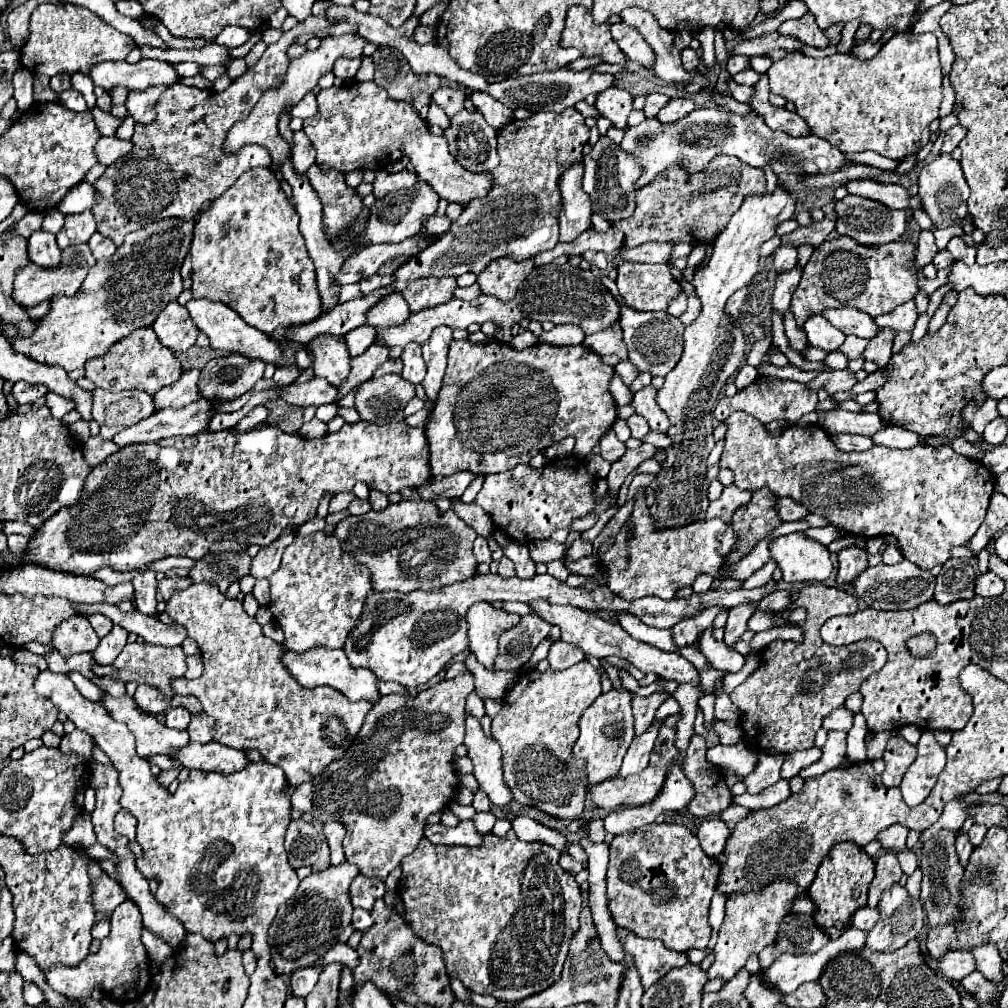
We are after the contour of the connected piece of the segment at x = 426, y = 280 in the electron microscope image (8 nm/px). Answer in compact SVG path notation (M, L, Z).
M423 277L423 281L413 281L403 289L403 297L413 313L439 303L447 303L453 297L457 281L453 277Z

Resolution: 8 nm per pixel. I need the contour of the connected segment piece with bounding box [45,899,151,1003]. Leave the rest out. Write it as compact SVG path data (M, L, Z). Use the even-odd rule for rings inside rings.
M125 901L119 905L119 909L111 915L111 933L101 941L101 949L93 955L87 955L79 965L67 967L67 965L55 965L49 971L45 971L47 983L57 993L65 995L71 1001L81 1001L91 997L95 989L101 989L103 995L107 995L113 1001L119 1003L131 1003L143 997L151 983L151 971L149 971L149 957L147 949L141 943L141 913L133 901Z

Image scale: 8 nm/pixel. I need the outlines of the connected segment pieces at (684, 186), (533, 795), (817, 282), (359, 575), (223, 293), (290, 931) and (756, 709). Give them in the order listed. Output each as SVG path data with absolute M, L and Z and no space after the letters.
M719 155L709 163L707 169L693 175L685 173L679 165L671 165L667 173L661 173L651 185L635 193L635 213L623 221L613 221L611 225L623 231L623 247L637 247L651 241L711 245L727 227L727 221L739 209L743 199L755 193L763 193L761 169L743 165L735 157Z
M583 659L579 665L573 665L565 671L553 671L553 669L547 669L545 673L537 673L537 671L531 671L531 673L523 673L523 677L517 679L513 691L503 699L503 707L501 711L493 717L491 722L491 733L493 739L501 745L501 751L503 751L503 775L505 775L505 783L509 785L509 789L513 791L513 799L523 803L523 805L531 805L531 807L539 807L541 811L553 815L553 817L561 817L561 819L581 819L585 823L585 819L581 817L583 813L583 805L585 805L585 791L587 791L587 775L585 775L585 769L579 761L567 761L571 757L571 747L573 743L577 741L579 737L579 717L583 715L583 711L595 701L595 697L599 697L601 693L601 681L599 681L599 673L597 669L587 663L587 659Z
M839 237L819 245L809 263L803 269L799 287L793 293L791 313L799 327L811 315L823 315L825 309L855 307L871 317L891 313L901 303L915 297L917 287L917 267L907 269L905 263L915 257L915 245L905 243L885 243L877 249L869 249L853 241L851 237Z
M319 531L309 537L297 537L283 553L281 567L269 577L271 585L271 603L269 609L275 621L283 627L285 641L283 645L295 653L305 653L307 649L315 649L323 645L325 649L339 649L343 647L347 635L355 627L357 619L363 611L365 595L371 591L369 571L365 565L359 565L347 553L341 551L339 541L325 531Z
M255 167L243 173L231 189L217 197L209 209L199 215L195 223L195 235L189 251L193 261L193 297L225 303L249 325L267 333L267 337L273 337L279 327L295 327L315 321L321 315L321 297L315 289L315 267L311 265L297 225L299 215L289 205L279 181L269 169Z
M347 861L341 865L331 865L323 871L315 871L301 881L295 897L279 907L277 917L269 929L269 947L275 971L281 977L315 963L337 943L339 933L351 923L353 905L349 899L349 887L357 875L357 867Z
M807 585L799 591L797 601L791 605L791 611L793 609L805 609L805 613L807 613L807 619L799 625L799 629L803 631L803 641L801 643L791 643L791 641L789 643L779 643L779 641L769 643L761 651L761 663L759 663L757 671L753 675L749 675L747 681L743 681L739 687L735 687L729 693L731 701L739 707L741 715L743 715L741 727L743 727L745 739L761 751L773 747L775 751L785 753L785 755L795 753L795 751L803 751L803 749L811 749L813 737L815 737L817 729L821 727L823 717L829 715L839 705L843 705L847 695L859 691L865 677L879 671L887 663L887 651L879 641L865 639L865 641L857 641L853 645L833 647L821 639L819 629L829 617L849 615L849 613L855 613L859 609L857 599L851 593L847 593L845 589L825 587L825 585Z

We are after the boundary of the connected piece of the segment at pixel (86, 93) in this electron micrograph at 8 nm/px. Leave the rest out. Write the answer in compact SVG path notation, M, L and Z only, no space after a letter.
M77 73L75 77L71 77L71 89L73 89L73 91L79 91L79 93L85 97L88 109L96 105L97 97L95 93L93 93L93 81L91 81L87 75L79 75L79 73Z

